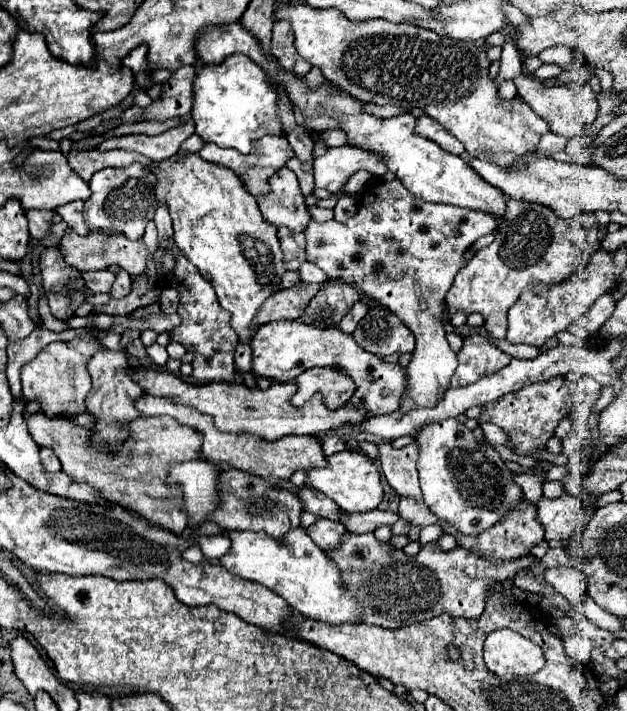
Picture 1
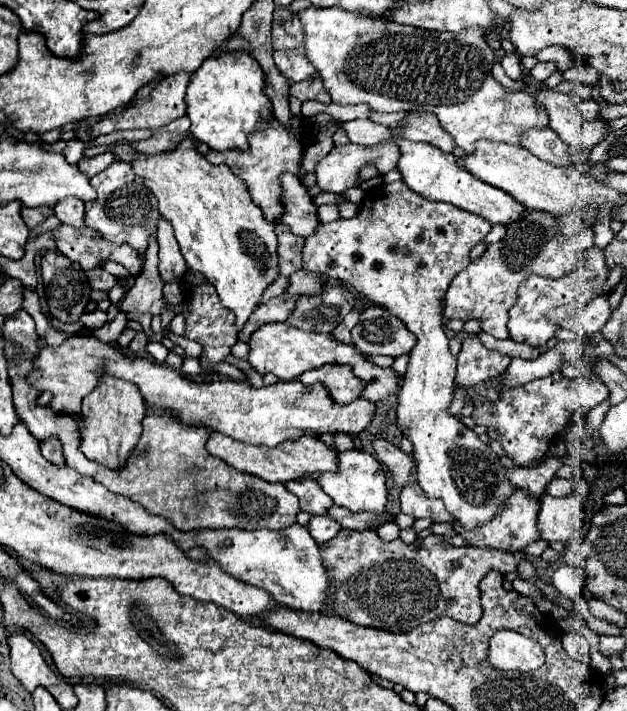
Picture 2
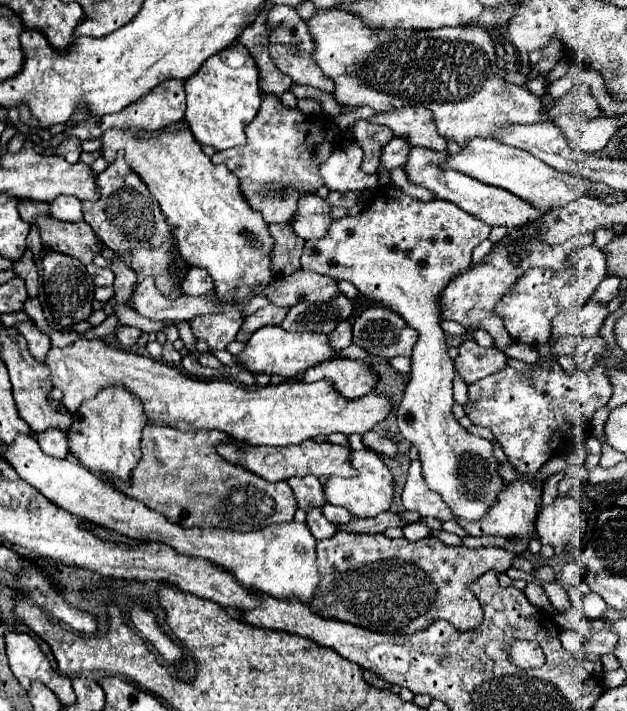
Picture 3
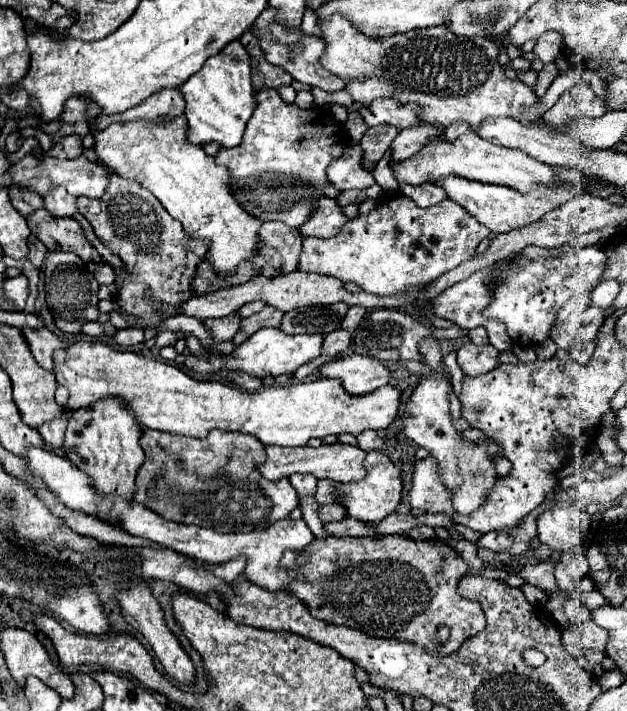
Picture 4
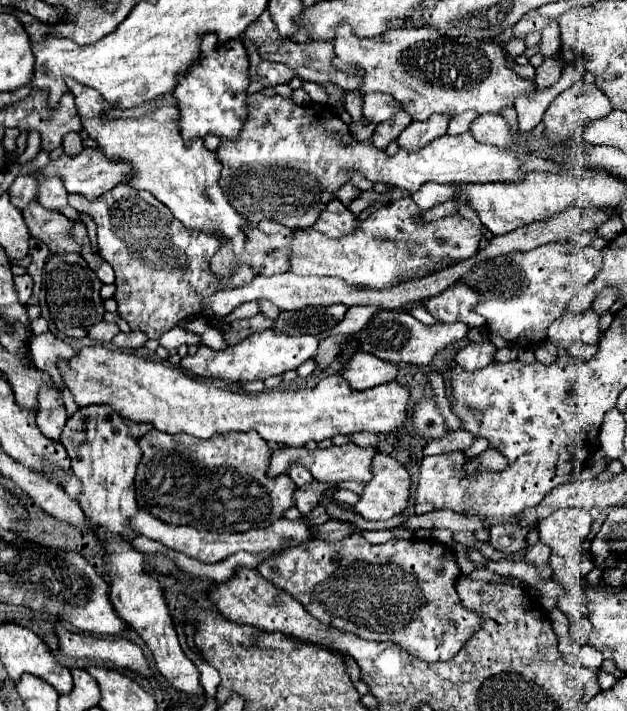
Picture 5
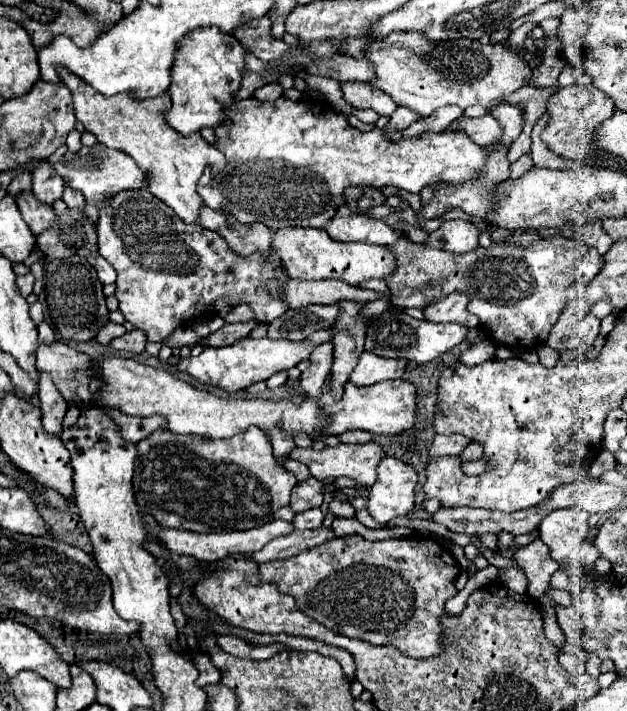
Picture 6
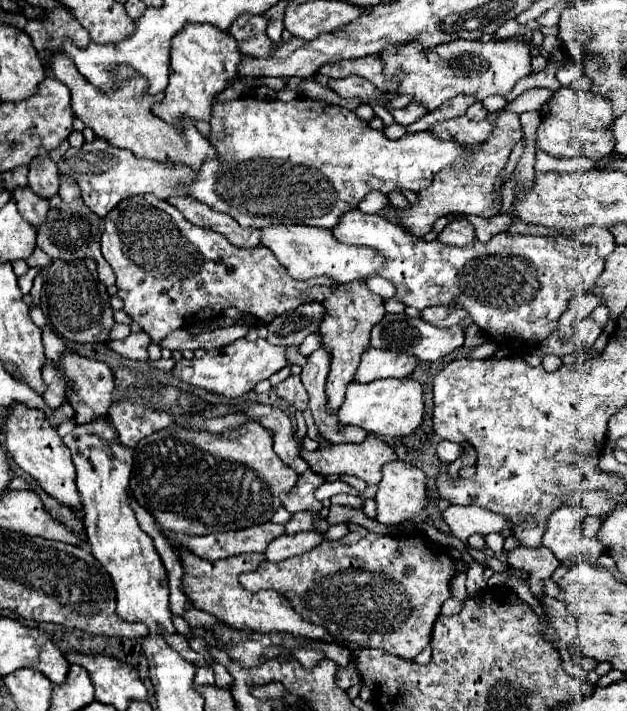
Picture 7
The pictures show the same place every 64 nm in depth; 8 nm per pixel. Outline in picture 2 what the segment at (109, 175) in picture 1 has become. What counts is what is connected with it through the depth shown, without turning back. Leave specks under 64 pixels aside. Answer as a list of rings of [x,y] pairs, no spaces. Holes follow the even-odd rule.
[[[114,162],[104,172],[96,174],[90,182],[98,192],[98,198],[96,202],[86,204],[86,214],[84,214],[86,224],[92,230],[100,232],[102,238],[112,244],[118,244],[118,246],[128,244],[136,248],[144,264],[148,240],[156,238],[158,220],[160,220],[158,206],[154,204],[154,196],[150,194],[150,190],[144,186],[144,180],[136,176],[136,172],[132,170],[132,166],[128,166],[128,162]]]

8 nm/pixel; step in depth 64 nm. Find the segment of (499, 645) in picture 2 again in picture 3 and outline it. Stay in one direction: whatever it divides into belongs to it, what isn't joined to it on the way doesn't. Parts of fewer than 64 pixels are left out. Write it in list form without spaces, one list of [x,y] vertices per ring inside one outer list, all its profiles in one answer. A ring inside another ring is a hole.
[[[528,640],[514,642],[510,646],[510,658],[520,668],[540,668],[546,660],[540,646],[536,646],[536,642],[528,642]]]

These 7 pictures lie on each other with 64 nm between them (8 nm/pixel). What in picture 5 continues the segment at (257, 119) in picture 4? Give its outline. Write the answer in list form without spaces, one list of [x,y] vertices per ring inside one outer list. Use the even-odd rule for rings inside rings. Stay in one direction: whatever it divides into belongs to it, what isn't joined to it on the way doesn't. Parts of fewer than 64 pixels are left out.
[[[262,94],[248,96],[248,114],[242,122],[240,136],[236,140],[222,140],[222,162],[224,174],[220,178],[220,186],[232,208],[244,216],[248,222],[278,222],[286,228],[300,230],[310,228],[318,222],[320,210],[326,208],[328,202],[338,200],[336,192],[342,184],[350,180],[350,172],[360,172],[370,182],[382,182],[388,186],[396,186],[408,192],[416,192],[424,182],[438,184],[482,184],[482,182],[516,182],[526,174],[518,172],[518,154],[514,150],[504,150],[498,146],[488,146],[476,142],[470,132],[460,136],[440,136],[420,148],[418,152],[408,152],[398,148],[394,156],[388,156],[386,150],[378,150],[372,140],[358,142],[350,134],[350,126],[340,120],[334,110],[324,104],[310,102],[310,106],[298,106],[290,98],[274,96],[266,98]]]

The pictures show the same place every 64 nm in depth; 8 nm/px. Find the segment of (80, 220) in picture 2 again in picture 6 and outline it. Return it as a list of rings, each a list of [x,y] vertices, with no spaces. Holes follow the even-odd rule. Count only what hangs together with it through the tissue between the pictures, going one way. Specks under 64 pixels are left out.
[[[46,160],[40,162],[32,170],[32,192],[42,202],[52,204],[54,200],[58,200],[62,196],[64,180],[60,178],[60,174],[48,174],[48,172],[56,172],[56,170]]]

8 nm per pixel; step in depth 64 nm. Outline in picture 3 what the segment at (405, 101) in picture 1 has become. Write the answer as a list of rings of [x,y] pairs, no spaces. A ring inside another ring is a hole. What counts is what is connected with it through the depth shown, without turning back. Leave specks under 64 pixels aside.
[[[338,8],[318,10],[308,22],[314,38],[314,60],[322,72],[336,84],[336,100],[342,106],[370,106],[378,112],[422,104],[432,112],[438,134],[464,144],[468,138],[490,138],[498,126],[508,122],[534,124],[542,120],[542,102],[528,88],[510,84],[498,76],[496,50],[490,34],[484,28],[438,28],[438,30],[370,30],[356,18]]]

